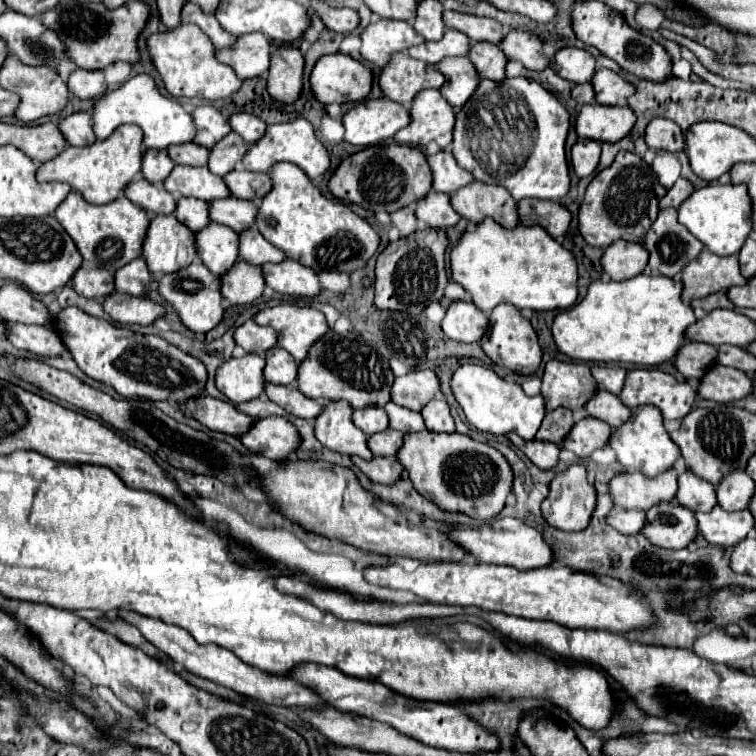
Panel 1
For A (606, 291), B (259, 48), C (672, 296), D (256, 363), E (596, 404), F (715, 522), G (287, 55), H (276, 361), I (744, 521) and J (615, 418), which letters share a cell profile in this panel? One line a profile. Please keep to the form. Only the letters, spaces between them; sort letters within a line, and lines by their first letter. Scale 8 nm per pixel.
A C
B
D
E J
F I
G
H

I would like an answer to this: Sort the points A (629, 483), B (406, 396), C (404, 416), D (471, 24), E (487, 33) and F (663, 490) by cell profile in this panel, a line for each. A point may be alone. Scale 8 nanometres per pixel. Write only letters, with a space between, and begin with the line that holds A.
A F
B
C
D E

